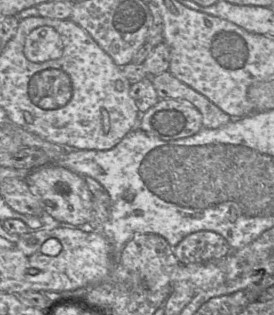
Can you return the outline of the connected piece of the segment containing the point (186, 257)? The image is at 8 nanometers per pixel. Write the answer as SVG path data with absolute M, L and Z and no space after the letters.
M212 231L189 234L174 247L174 254L181 264L221 260L230 252L231 249L226 240Z

